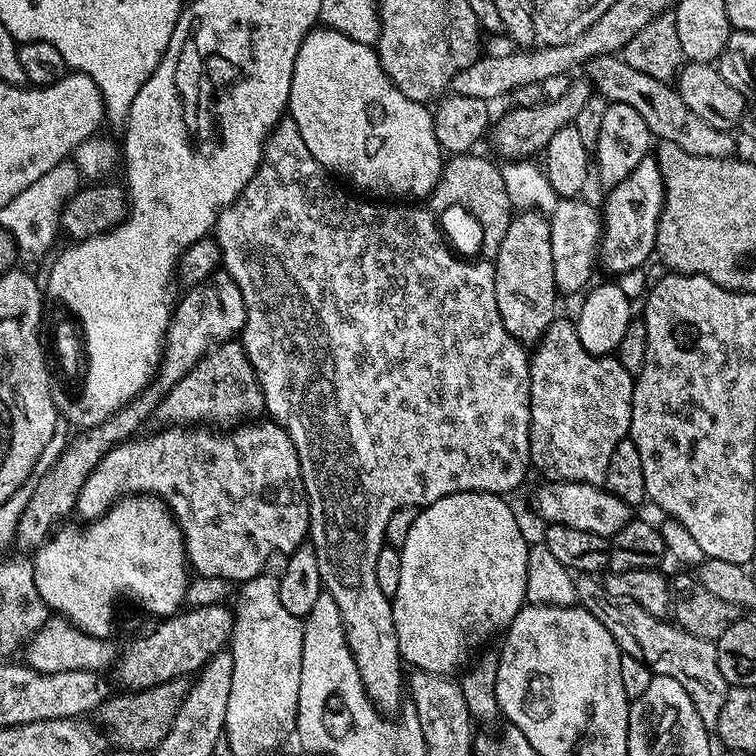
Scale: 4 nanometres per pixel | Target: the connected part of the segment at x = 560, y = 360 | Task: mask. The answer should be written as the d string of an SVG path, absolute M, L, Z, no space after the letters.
M557 318L550 322L550 326L542 334L542 338L536 341L530 352L528 361L528 385L530 386L530 464L533 469L545 472L552 482L578 482L579 484L603 485L606 478L606 466L610 466L610 454L614 454L614 446L622 442L629 435L628 427L632 417L632 386L634 377L624 369L622 362L615 355L595 356L582 346L578 338L578 330L571 319Z

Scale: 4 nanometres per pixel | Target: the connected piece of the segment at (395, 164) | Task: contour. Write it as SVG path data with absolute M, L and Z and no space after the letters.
M313 28L306 34L294 58L286 112L294 126L298 126L298 134L302 134L302 142L306 142L310 154L314 154L318 163L333 177L343 176L354 184L357 193L384 202L424 202L440 181L446 156L434 134L429 105L406 98L402 90L394 86L380 65L380 53L373 45L358 42L333 28Z

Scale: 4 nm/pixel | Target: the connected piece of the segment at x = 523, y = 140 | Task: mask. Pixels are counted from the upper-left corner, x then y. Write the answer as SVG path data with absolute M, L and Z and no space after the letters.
M579 78L580 80L573 79L567 90L566 94L562 95L562 98L557 100L545 99L543 104L537 104L530 108L518 108L515 106L509 107L509 112L501 118L500 121L495 121L494 127L490 132L490 141L501 152L502 155L508 156L509 161L523 160L525 158L532 158L536 155L543 153L544 148L550 142L550 138L554 138L554 134L558 134L558 130L562 130L562 126L570 126L575 124L578 114L582 110L582 106L586 106L586 102L590 102L590 98L594 95L594 89L592 84L586 78Z

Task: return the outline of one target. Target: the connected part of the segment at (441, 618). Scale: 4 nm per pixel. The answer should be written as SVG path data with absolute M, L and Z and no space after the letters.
M459 492L438 498L438 502L417 511L414 526L410 526L410 534L400 549L402 575L398 594L391 597L398 646L405 665L413 664L413 669L439 676L459 673L491 636L499 637L508 629L524 607L526 554L530 544L524 541L524 532L504 500L507 499L497 493Z

